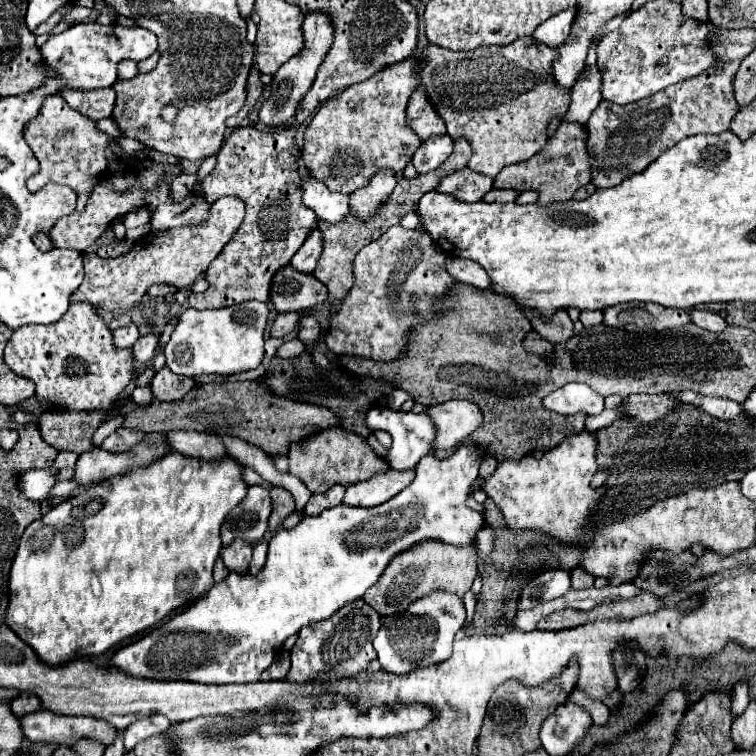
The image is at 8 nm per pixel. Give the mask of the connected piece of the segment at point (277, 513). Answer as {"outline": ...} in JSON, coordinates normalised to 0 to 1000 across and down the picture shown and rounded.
{"outline":[[[358,644],[358,660],[361,660],[361,679],[358,679],[358,684],[356,684],[356,697],[358,700],[366,700],[372,692],[374,692],[374,687],[382,681],[382,679],[388,679],[390,676],[390,660],[388,660],[388,655],[380,649],[380,647],[374,647],[374,644]]]}

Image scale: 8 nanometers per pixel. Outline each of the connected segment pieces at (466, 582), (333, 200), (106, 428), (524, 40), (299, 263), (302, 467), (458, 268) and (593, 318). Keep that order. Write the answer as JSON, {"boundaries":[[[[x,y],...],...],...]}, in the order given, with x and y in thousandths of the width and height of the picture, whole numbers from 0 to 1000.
{"boundaries":[[[[554,718],[544,729],[533,729],[528,739],[517,742],[517,750],[507,755],[507,766],[480,787],[504,816],[536,808],[546,795],[560,792],[570,782],[594,782],[612,790],[631,763],[631,726],[623,724],[591,724],[589,718]]],[[[414,234],[401,237],[401,269],[433,295],[451,295],[462,282],[462,261],[433,253],[433,247]]],[[[156,549],[151,552],[149,554],[136,560],[131,567],[126,571],[123,575],[123,587],[127,591],[132,591],[135,587],[135,583],[144,577],[147,573],[152,571],[163,560],[163,550]]],[[[689,49],[673,60],[649,60],[626,67],[597,67],[565,57],[565,62],[554,70],[554,91],[549,94],[557,107],[554,112],[562,115],[567,136],[586,157],[591,179],[599,187],[610,181],[620,187],[626,205],[618,221],[623,226],[655,234],[668,218],[689,216],[705,208],[724,189],[724,163],[729,155],[742,157],[750,149],[750,136],[755,134],[755,120],[745,120],[745,115],[734,115],[734,110],[729,110],[731,75],[734,65],[705,49]]],[[[414,306],[401,321],[401,327],[388,337],[385,353],[396,361],[414,361],[422,345],[422,337],[425,337],[425,308]]],[[[438,565],[430,570],[422,570],[401,583],[390,583],[382,589],[382,626],[396,631],[411,652],[430,652],[443,639],[464,642],[488,634],[501,623],[501,604],[493,599],[488,586],[464,573],[454,570],[448,565]]],[[[594,340],[589,353],[591,353],[591,358],[597,358],[597,364],[607,374],[618,374],[618,377],[631,380],[631,382],[649,382],[649,369],[647,369],[644,358],[634,348],[623,345],[623,343]]],[[[790,409],[790,411],[769,411],[769,427],[774,433],[782,433],[782,430],[792,430],[798,425],[798,414]]]]}

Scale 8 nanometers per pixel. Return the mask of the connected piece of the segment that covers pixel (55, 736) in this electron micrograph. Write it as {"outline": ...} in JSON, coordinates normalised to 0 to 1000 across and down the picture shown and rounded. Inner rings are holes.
{"outline":[[[62,938],[25,948],[33,978],[54,985],[99,985],[107,978],[136,983],[139,988],[152,980],[157,967],[144,956],[126,948],[91,948],[75,946]]]}

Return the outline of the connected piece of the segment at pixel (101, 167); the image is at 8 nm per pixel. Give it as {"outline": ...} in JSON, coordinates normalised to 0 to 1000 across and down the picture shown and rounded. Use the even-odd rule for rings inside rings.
{"outline":[[[81,126],[65,128],[57,136],[57,147],[52,147],[49,157],[36,163],[33,168],[33,187],[54,216],[54,226],[36,239],[38,250],[49,253],[60,242],[91,245],[104,255],[102,279],[110,279],[115,271],[115,261],[120,255],[123,239],[131,231],[136,231],[136,226],[142,224],[142,210],[139,210],[142,184],[147,187],[147,181],[142,181],[142,176],[136,176],[126,160],[94,144]]]}

